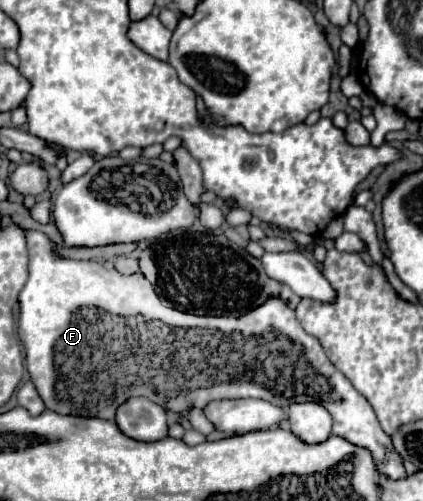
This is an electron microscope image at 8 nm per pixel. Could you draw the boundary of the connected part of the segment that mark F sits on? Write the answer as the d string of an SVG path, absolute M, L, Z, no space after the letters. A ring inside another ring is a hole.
M25 229L25 237L27 237L27 249L29 249L29 279L25 283L25 287L19 293L19 325L17 325L17 333L19 339L23 341L25 347L25 361L27 361L27 371L31 375L33 385L37 387L43 403L47 405L47 409L59 413L59 415L75 415L75 417L99 417L99 419L113 419L117 407L129 399L129 397L147 397L153 403L171 409L175 413L187 413L193 407L193 401L197 395L193 395L193 391L199 389L199 407L205 407L209 401L215 399L265 399L271 401L277 407L289 407L293 403L305 403L305 401L315 401L319 405L323 405L331 417L333 417L333 435L347 439L349 443L357 445L357 447L365 447L371 451L373 459L375 459L375 467L379 475L385 475L389 479L405 479L407 471L403 465L401 455L395 451L391 437L385 435L381 431L381 425L373 413L373 409L369 407L367 399L349 383L349 379L345 379L345 375L341 375L325 357L325 351L321 347L321 343L317 343L317 339L313 339L313 335L305 333L305 329L301 327L301 323L297 323L295 319L295 311L289 309L281 299L269 299L269 303L263 303L261 307L249 311L247 315L241 317L199 317L199 315L191 315L191 313L181 313L175 309L169 309L161 303L161 299L157 297L157 293L153 291L153 285L141 275L141 273L133 273L133 275L121 275L115 269L105 269L101 263L97 261L75 261L75 259L63 259L57 255L55 243L51 243L51 239L41 233L41 231L31 231ZM263 385L273 385L273 391L265 389Z

